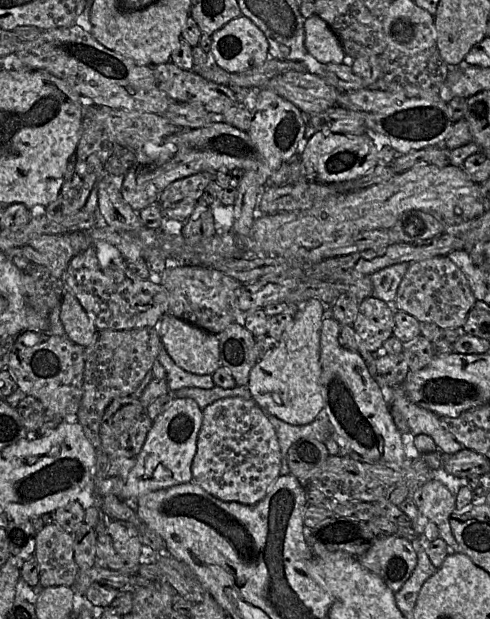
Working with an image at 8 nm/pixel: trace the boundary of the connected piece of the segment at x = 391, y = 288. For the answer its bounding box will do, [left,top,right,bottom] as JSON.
[370,262,409,312]

